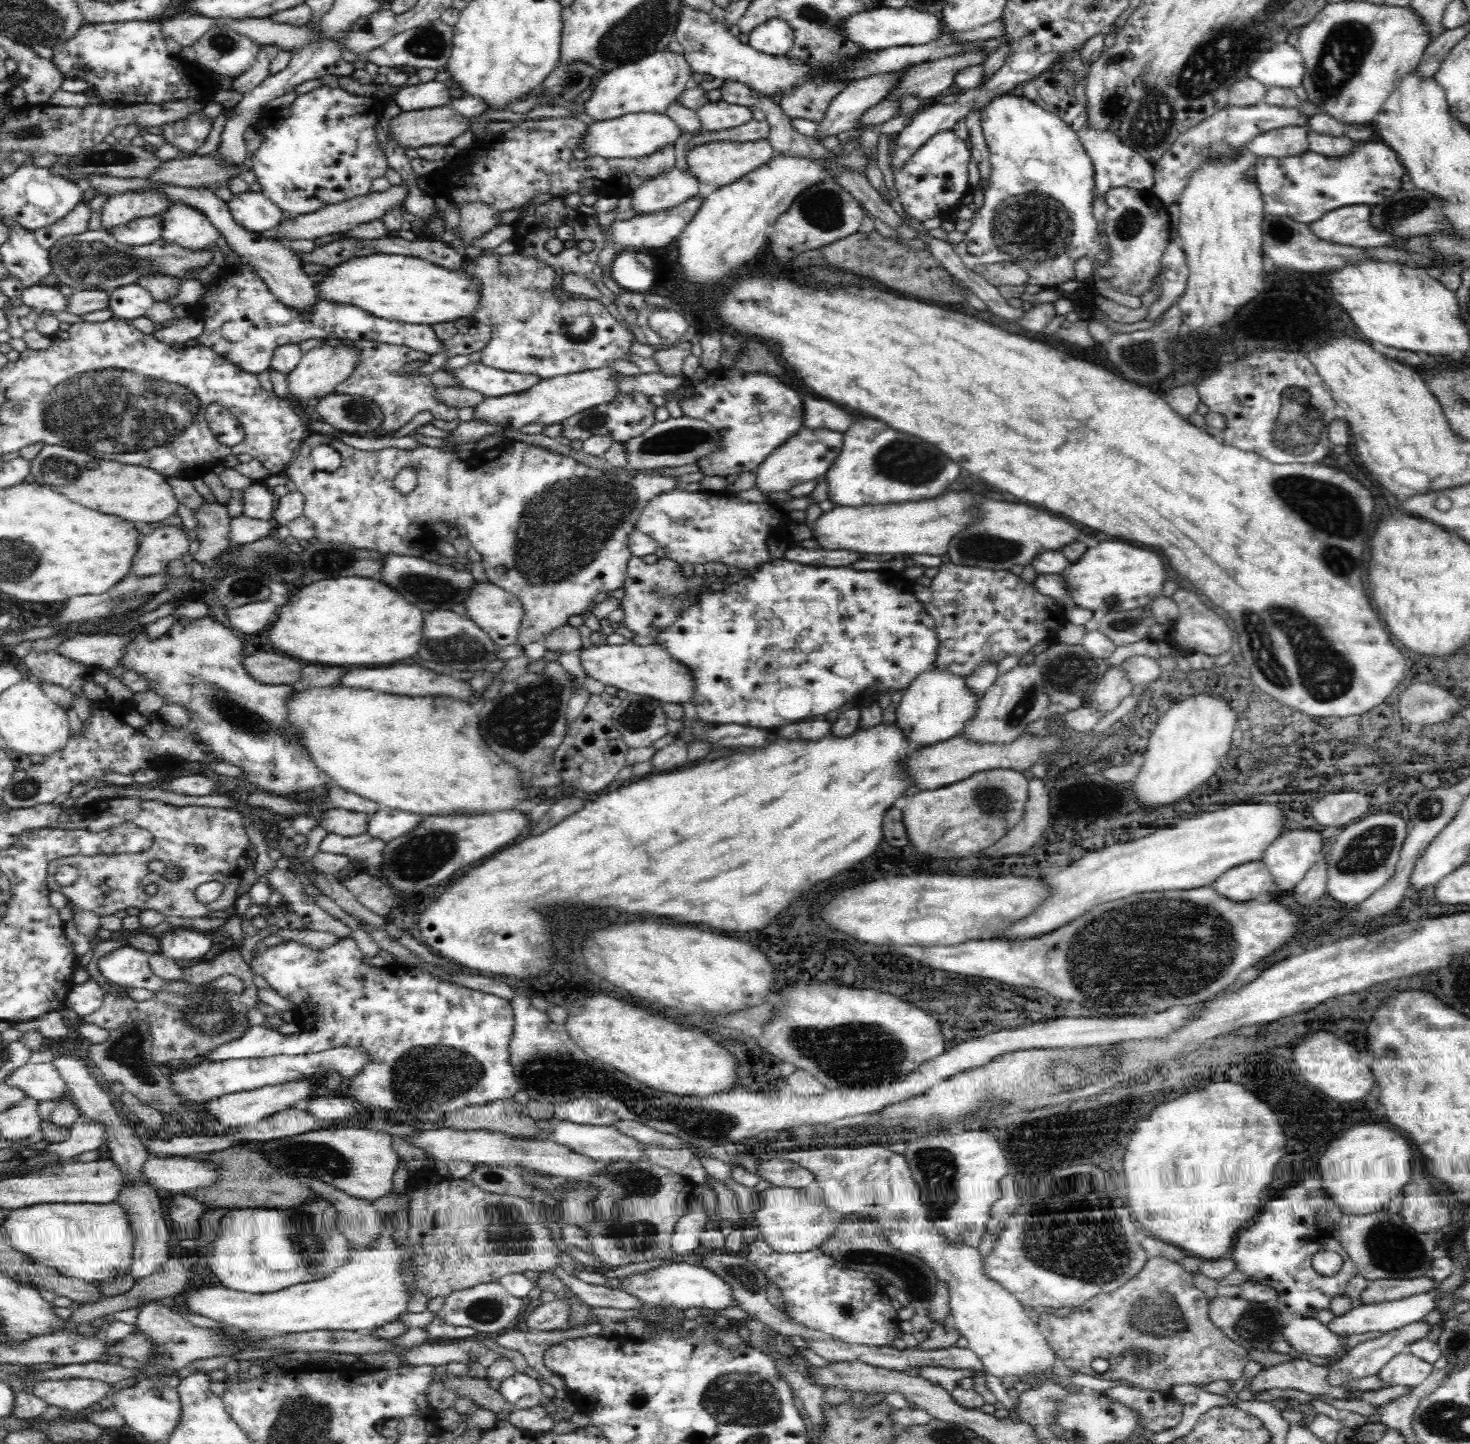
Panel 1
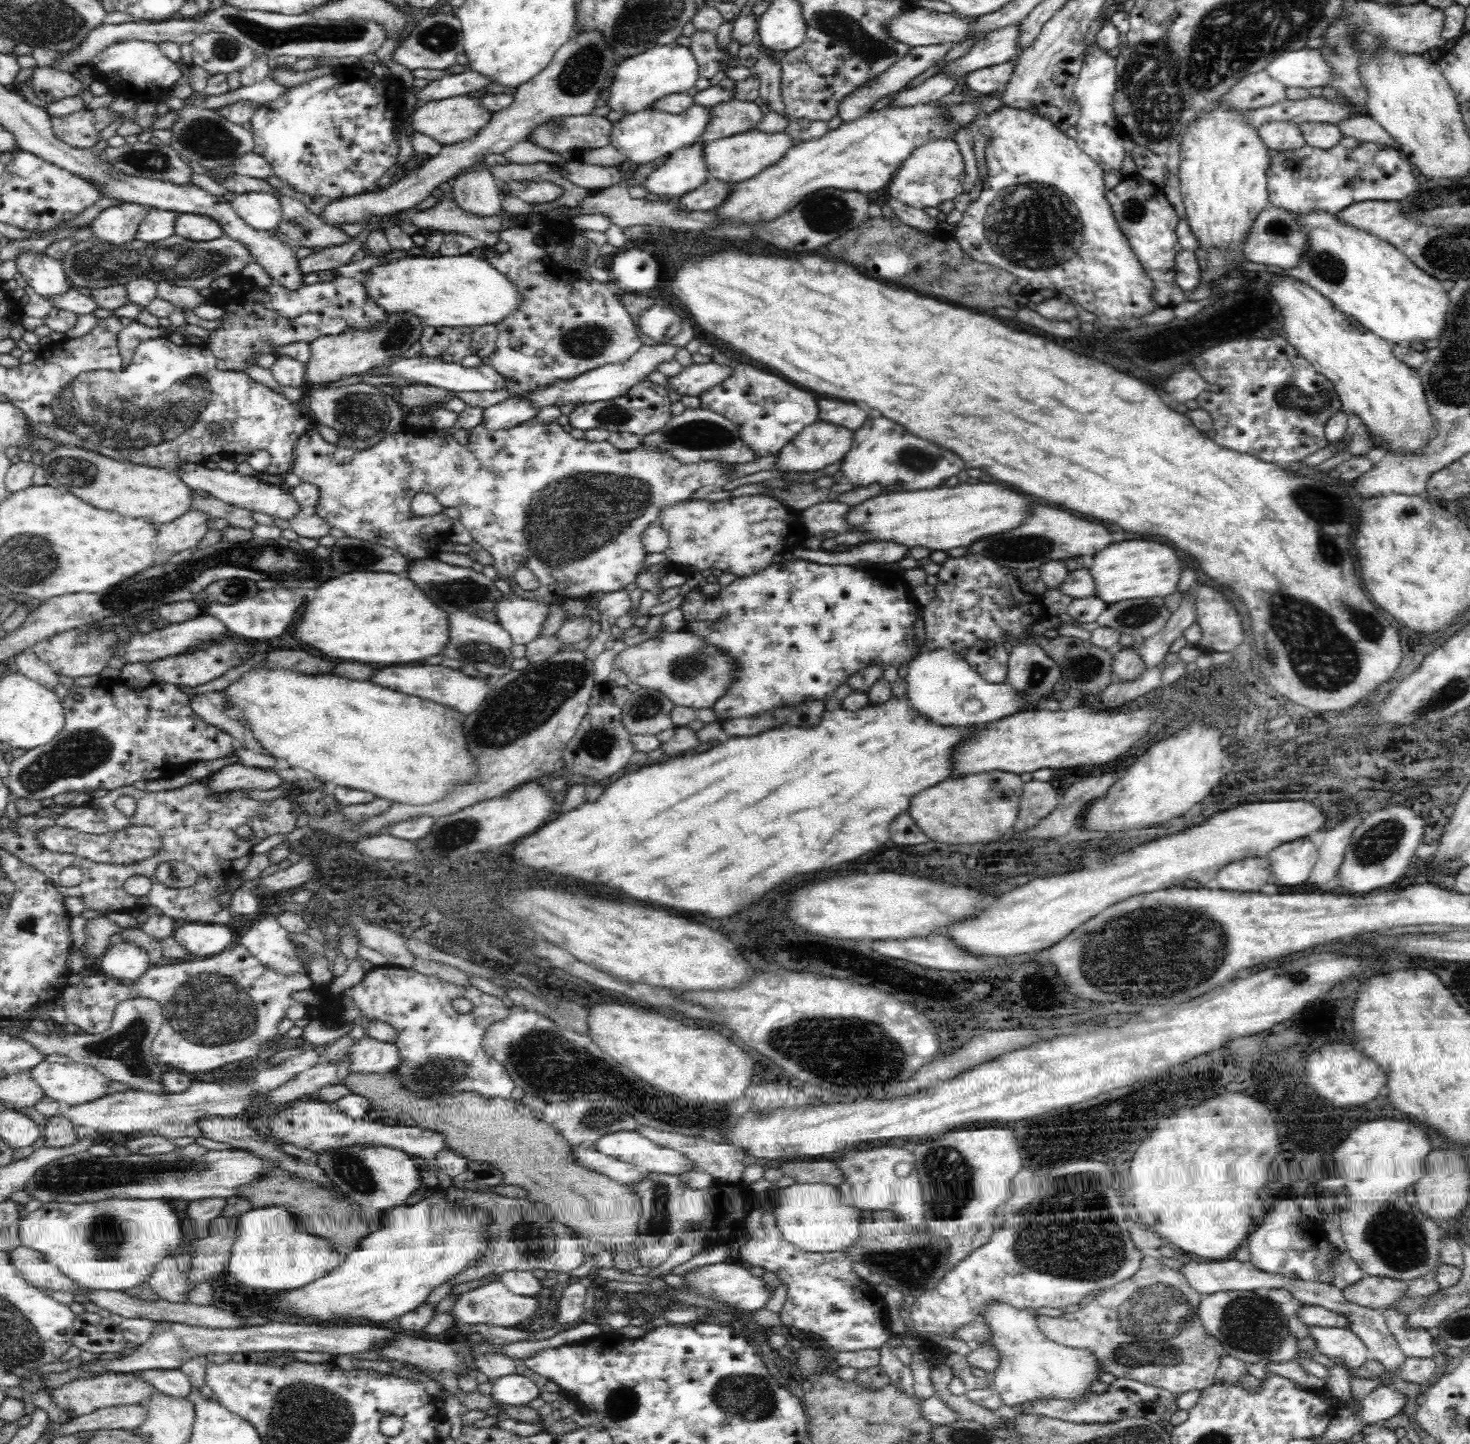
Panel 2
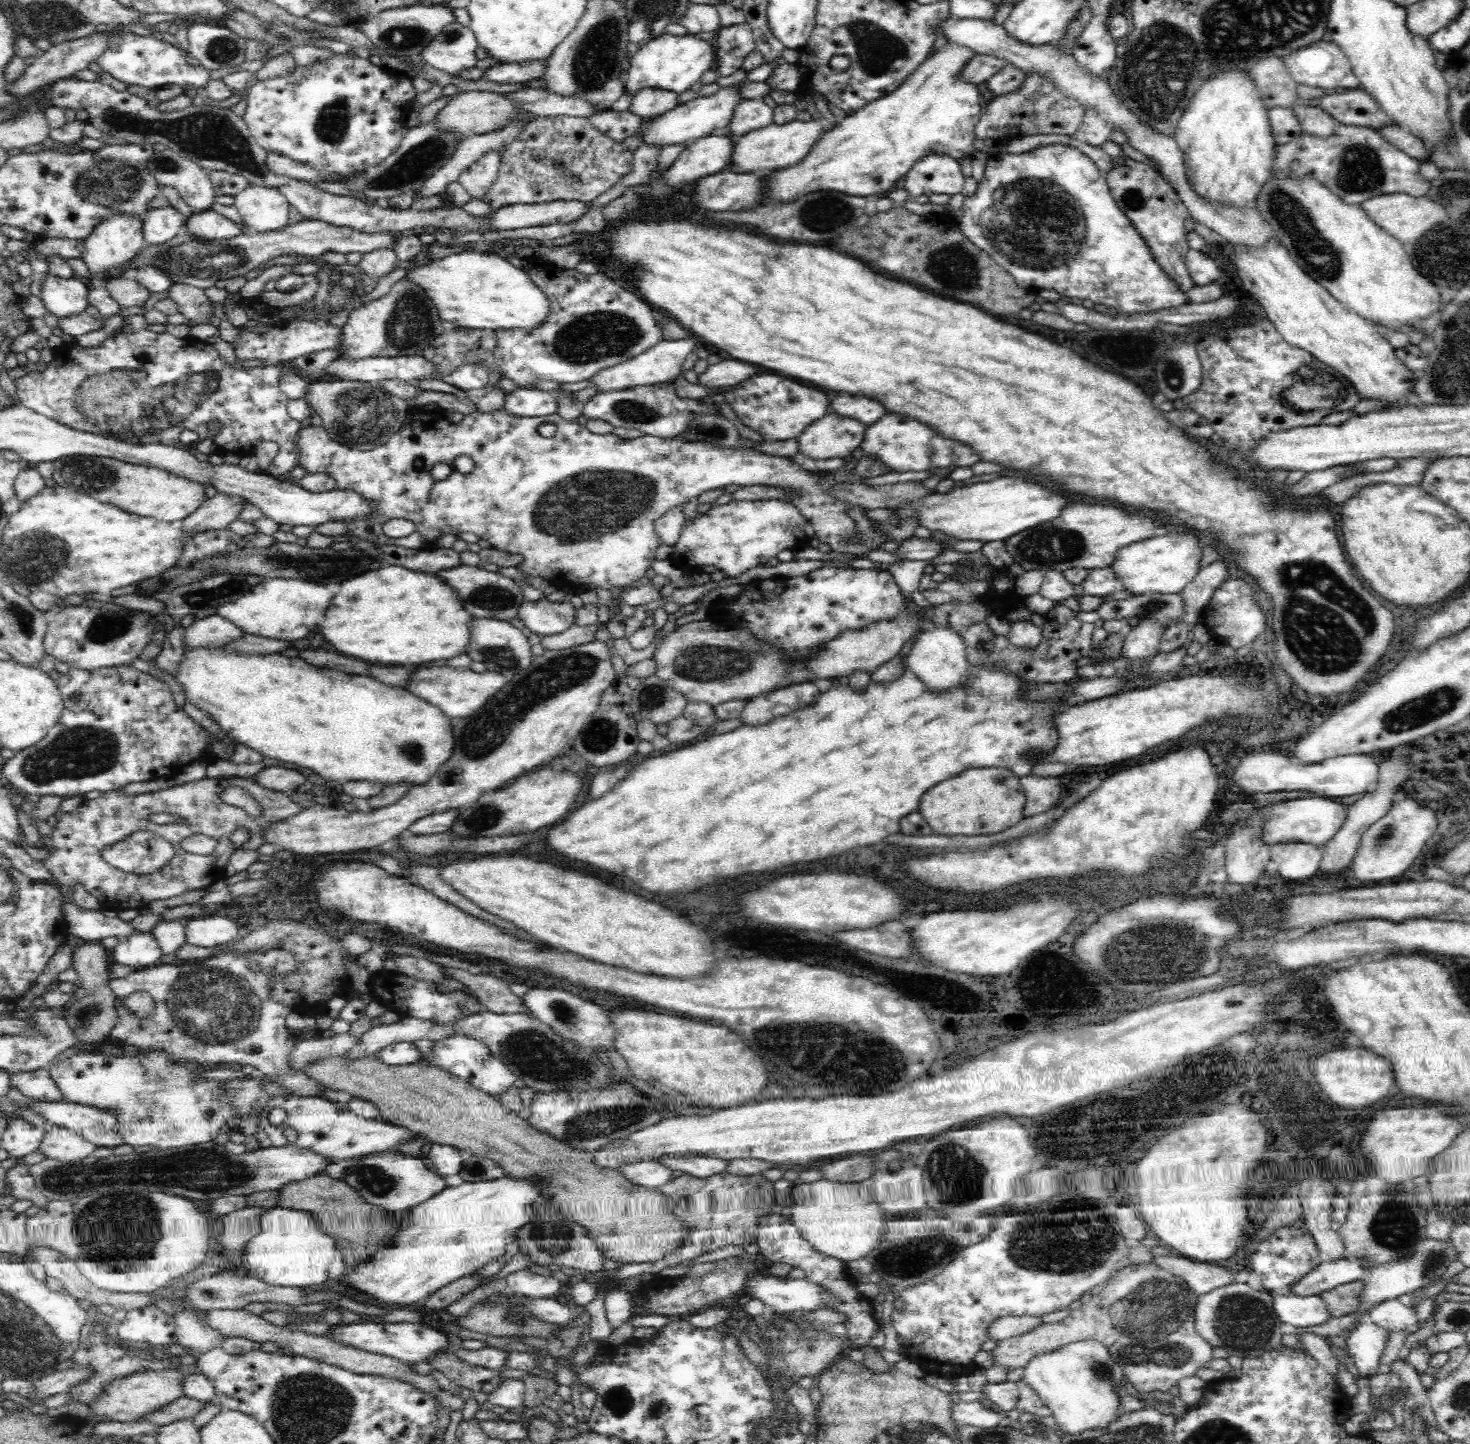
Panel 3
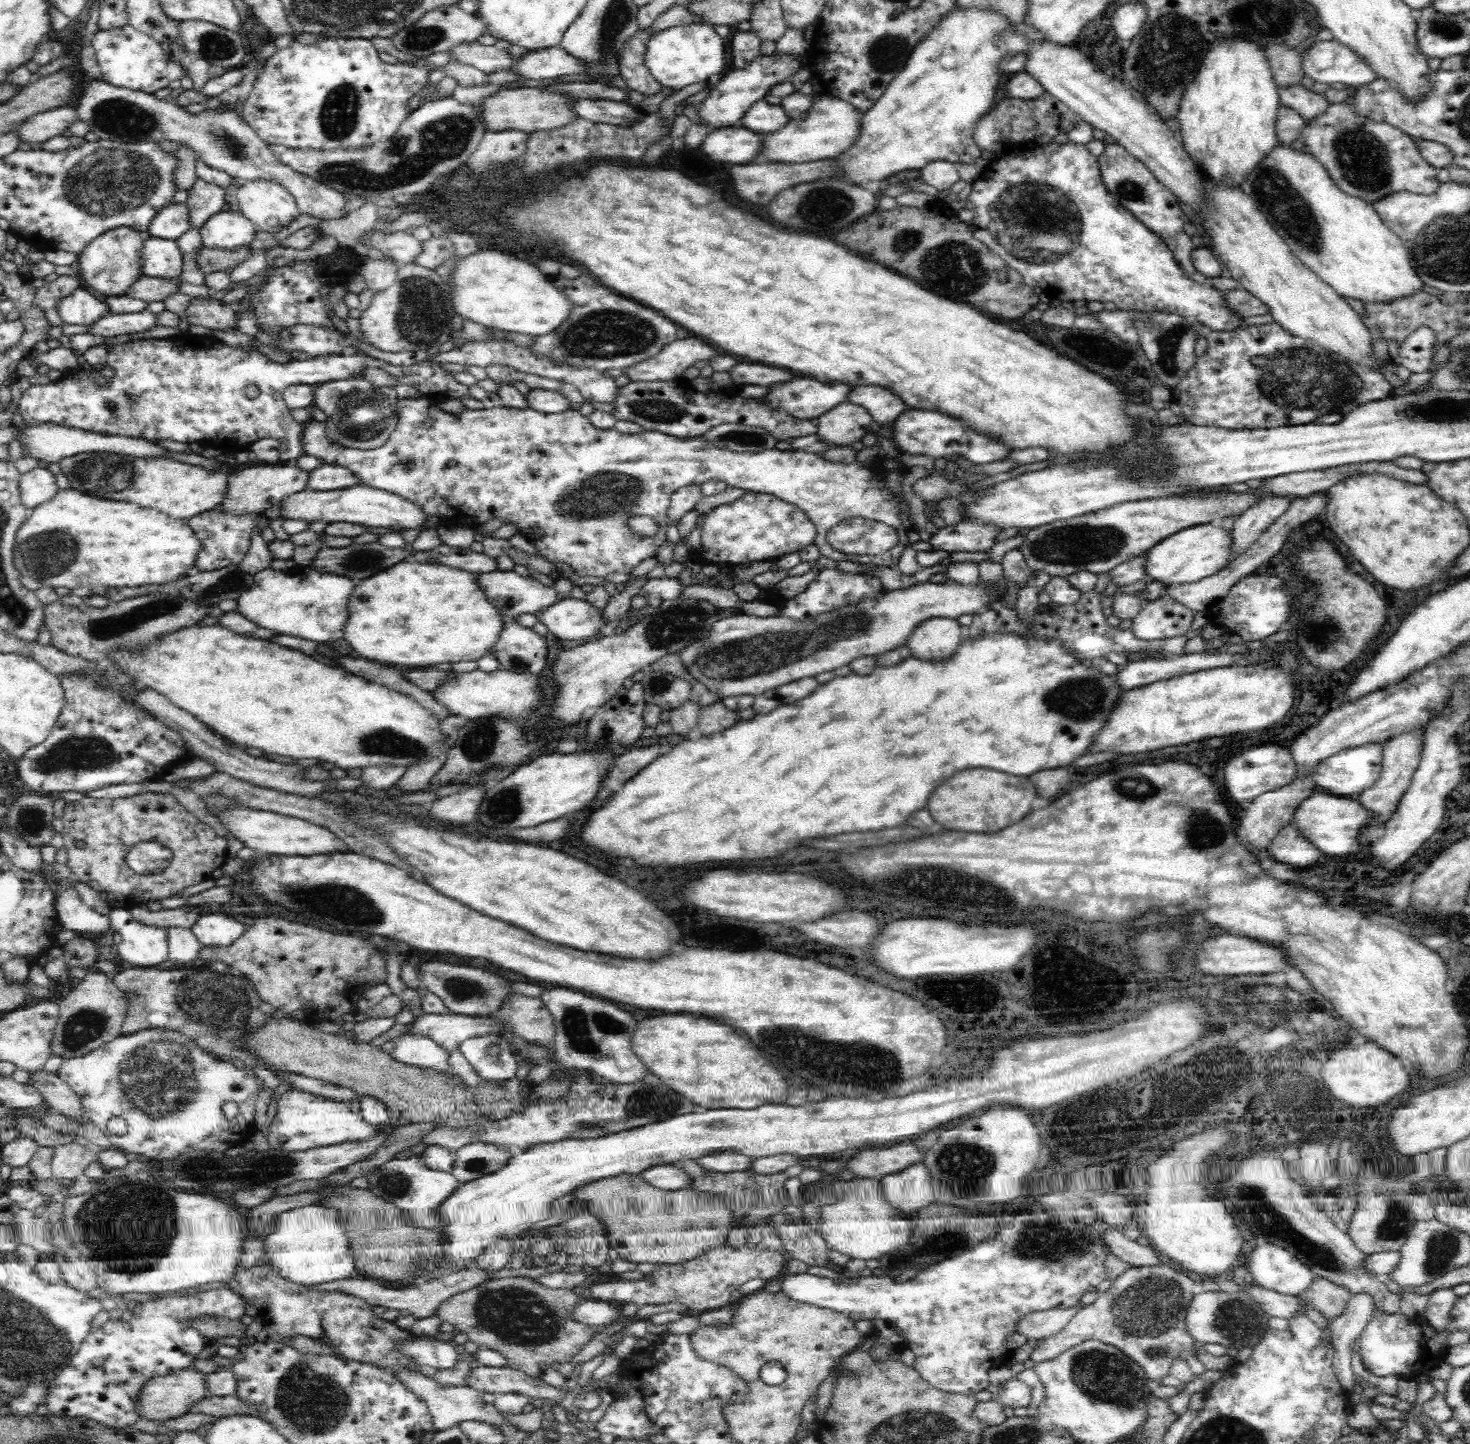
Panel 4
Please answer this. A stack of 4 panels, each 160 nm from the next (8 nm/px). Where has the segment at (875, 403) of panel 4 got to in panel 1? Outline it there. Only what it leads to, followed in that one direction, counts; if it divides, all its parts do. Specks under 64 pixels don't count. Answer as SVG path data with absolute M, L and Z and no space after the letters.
M804 396L803 409L803 426L800 426L800 429L828 429L842 433L857 419L853 413L835 403L808 396Z

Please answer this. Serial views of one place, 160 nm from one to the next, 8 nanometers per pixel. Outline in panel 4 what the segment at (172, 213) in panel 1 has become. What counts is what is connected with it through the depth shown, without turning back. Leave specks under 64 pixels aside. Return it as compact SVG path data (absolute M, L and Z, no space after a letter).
M221 211L204 222L200 228L202 244L210 249L232 251L239 247L251 246L255 240L256 227L242 214Z

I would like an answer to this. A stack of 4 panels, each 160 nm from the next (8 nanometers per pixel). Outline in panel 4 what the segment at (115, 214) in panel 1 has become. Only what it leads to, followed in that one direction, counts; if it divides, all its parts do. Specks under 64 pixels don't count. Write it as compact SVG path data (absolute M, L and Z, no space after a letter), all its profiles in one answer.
M128 227L113 229L94 238L77 256L78 277L100 297L124 295L132 282L142 277L141 254L144 240L138 231Z

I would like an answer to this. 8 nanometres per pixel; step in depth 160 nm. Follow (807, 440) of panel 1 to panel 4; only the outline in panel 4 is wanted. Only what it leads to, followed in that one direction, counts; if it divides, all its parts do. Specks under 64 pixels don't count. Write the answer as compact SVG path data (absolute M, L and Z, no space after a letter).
M848 401L837 404L832 410L825 412L822 416L816 418L817 426L814 435L818 435L827 448L832 447L850 447L854 443L861 441L866 434L871 432L872 417L868 411L860 406L856 406Z

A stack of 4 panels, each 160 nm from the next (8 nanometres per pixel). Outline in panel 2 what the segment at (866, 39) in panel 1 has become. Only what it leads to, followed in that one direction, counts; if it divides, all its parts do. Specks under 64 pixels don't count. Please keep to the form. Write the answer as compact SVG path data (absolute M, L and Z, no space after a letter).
M914 6L912 10L896 14L891 18L886 31L892 39L904 43L911 48L925 47L930 45L954 44L964 41L964 38L971 34L971 19L962 18L956 14L946 14Z

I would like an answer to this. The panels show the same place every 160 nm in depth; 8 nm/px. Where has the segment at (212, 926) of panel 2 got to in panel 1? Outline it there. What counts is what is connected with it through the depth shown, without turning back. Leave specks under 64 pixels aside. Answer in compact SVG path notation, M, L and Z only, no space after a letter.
M184 928L178 934L168 932L158 936L158 945L160 948L156 953L168 959L194 960L194 958L204 957L204 954L212 948L212 938Z

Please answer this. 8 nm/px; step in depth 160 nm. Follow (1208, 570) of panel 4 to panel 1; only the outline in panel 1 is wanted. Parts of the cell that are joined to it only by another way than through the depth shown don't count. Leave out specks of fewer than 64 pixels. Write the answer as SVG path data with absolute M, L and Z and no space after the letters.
M1106 540L1094 546L1089 545L1078 560L1069 562L1060 572L1060 577L1064 579L1068 598L1074 601L1074 605L1102 617L1114 611L1149 607L1162 594L1162 582L1166 580L1164 574L1164 560L1154 552Z

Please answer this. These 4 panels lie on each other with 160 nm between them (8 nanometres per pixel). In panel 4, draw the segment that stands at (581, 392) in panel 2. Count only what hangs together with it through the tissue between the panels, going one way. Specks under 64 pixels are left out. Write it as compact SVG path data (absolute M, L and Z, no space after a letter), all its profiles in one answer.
M687 337L684 339L676 339L674 342L670 342L658 354L654 354L652 358L647 358L642 362L638 362L635 365L624 367L622 369L622 375L626 375L630 381L642 381L642 382L666 382L672 380L672 377L680 377L681 374L692 366L697 360L705 360L711 356L721 354L715 347L711 347L705 344L703 341L696 339L695 337Z

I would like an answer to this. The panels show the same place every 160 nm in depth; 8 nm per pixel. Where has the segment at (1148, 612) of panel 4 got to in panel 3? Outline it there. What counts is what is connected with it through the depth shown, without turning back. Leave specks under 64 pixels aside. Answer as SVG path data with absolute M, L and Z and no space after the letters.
M1142 621L1135 628L1126 631L1121 657L1130 663L1149 660L1157 653L1162 630L1164 627L1152 621Z

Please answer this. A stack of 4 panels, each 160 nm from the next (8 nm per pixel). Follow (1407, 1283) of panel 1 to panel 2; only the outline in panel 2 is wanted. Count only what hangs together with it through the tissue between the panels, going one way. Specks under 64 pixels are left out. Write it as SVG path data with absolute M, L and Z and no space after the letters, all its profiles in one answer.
M1365 1276L1358 1284L1343 1291L1351 1303L1369 1309L1386 1309L1404 1298L1408 1290L1406 1282L1392 1278Z

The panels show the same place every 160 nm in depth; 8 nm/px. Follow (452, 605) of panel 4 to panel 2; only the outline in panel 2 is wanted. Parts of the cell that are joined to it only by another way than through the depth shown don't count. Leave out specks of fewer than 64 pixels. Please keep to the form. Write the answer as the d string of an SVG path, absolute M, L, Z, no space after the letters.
M390 571L354 572L322 582L313 594L316 596L304 606L304 614L300 614L302 620L296 622L292 636L294 641L314 648L326 658L362 664L410 664L438 654L448 643L448 612L434 608L434 604L404 576L398 578Z

